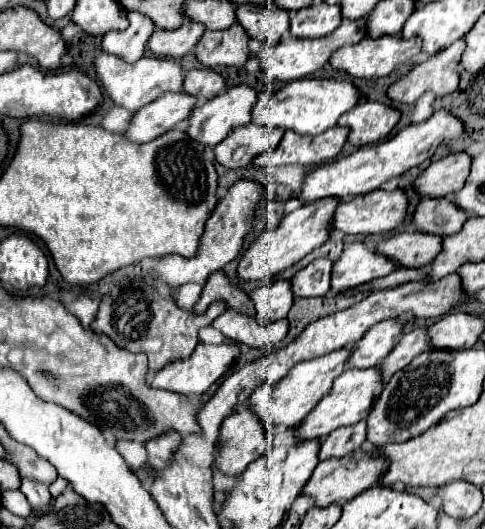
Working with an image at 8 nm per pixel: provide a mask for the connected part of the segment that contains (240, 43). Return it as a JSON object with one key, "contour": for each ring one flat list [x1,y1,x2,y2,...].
{"contour":[[232,25,226,31,206,31,196,45,196,57,206,67,242,67,250,57,250,35,242,25]]}

